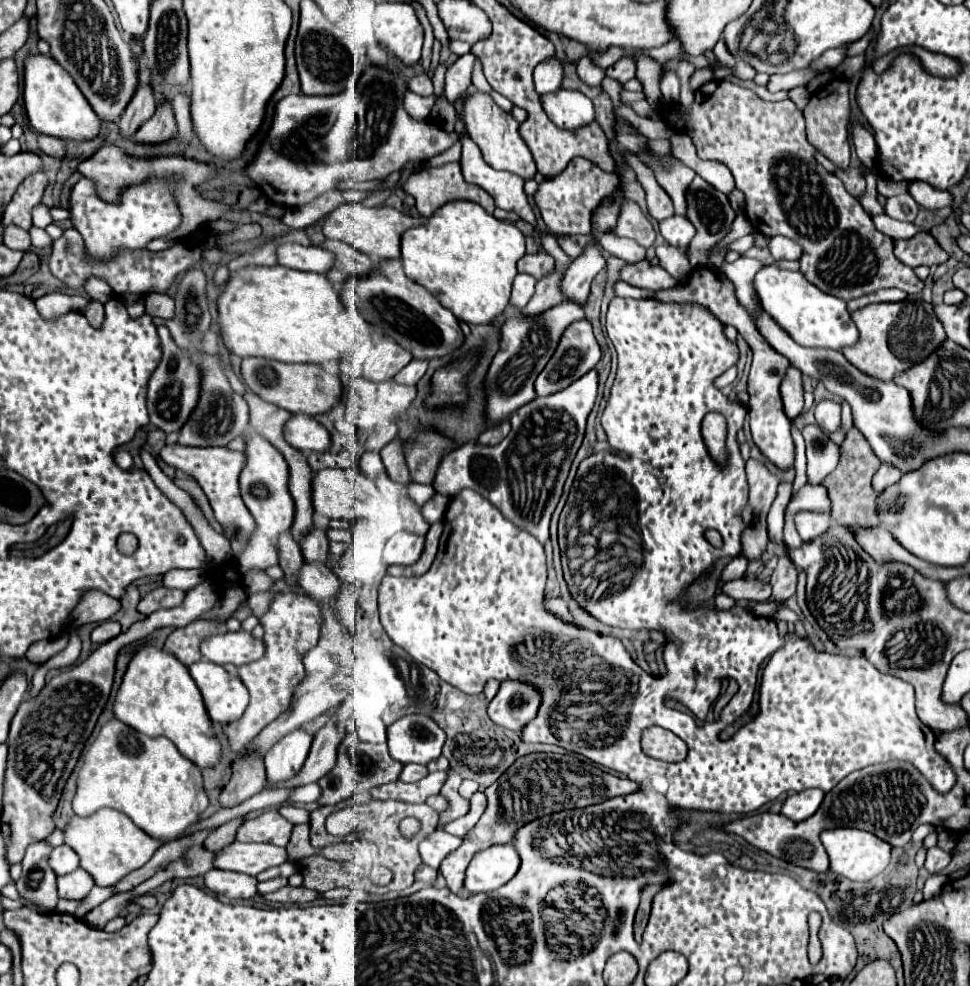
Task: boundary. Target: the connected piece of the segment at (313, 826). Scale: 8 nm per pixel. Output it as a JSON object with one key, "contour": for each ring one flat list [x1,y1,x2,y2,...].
{"contour":[[340,804,336,806,318,806,312,814,310,814,310,840,314,846,318,848,324,848,328,844,334,844,334,842,340,842,340,838,336,836,330,836,324,828,324,820,328,814,340,810]]}

